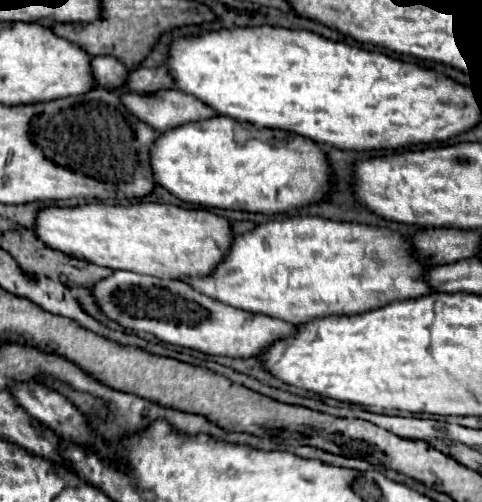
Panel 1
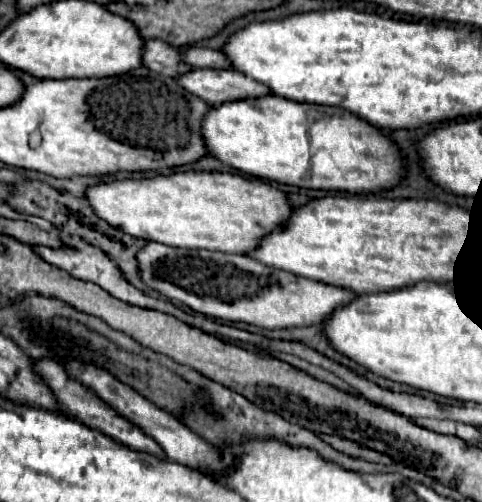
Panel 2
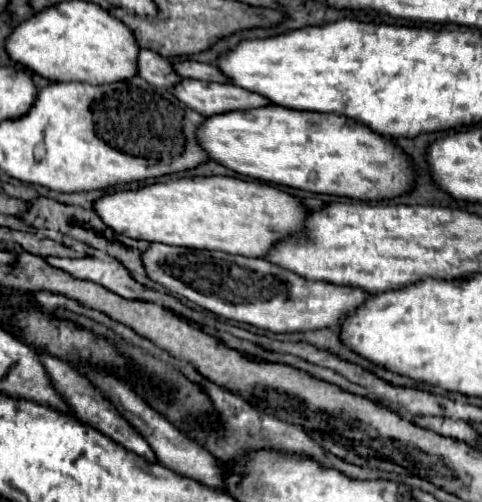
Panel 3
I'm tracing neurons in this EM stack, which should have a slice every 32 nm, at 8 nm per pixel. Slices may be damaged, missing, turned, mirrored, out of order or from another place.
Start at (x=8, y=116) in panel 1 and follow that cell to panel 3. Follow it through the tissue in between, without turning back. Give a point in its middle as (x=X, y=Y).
(x=87, y=139)

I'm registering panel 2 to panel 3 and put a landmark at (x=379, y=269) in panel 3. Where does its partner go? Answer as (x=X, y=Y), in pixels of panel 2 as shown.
(x=373, y=270)

